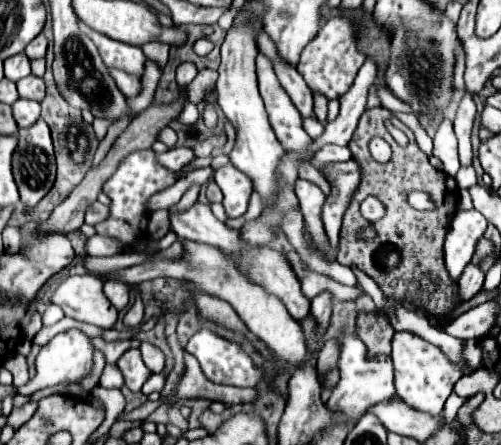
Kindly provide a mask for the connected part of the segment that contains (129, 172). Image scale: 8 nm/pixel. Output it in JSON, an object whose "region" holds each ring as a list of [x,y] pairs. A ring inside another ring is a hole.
{"region":[[[140,150],[140,152],[126,156],[124,162],[114,172],[114,176],[108,178],[104,184],[104,194],[108,194],[112,204],[110,204],[110,218],[104,220],[102,224],[96,224],[98,234],[114,236],[126,244],[132,244],[138,238],[138,234],[146,234],[146,228],[148,228],[146,200],[152,194],[174,184],[174,180],[176,180],[176,174],[172,170],[158,166],[154,150]]]}

